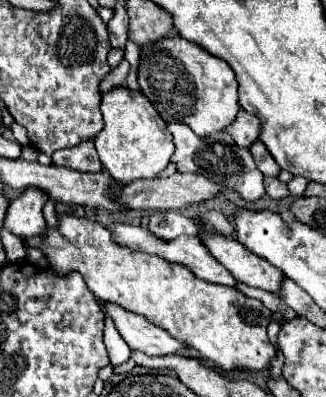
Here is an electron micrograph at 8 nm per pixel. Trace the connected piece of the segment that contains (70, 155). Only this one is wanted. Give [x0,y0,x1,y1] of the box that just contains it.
[52,141,104,173]

